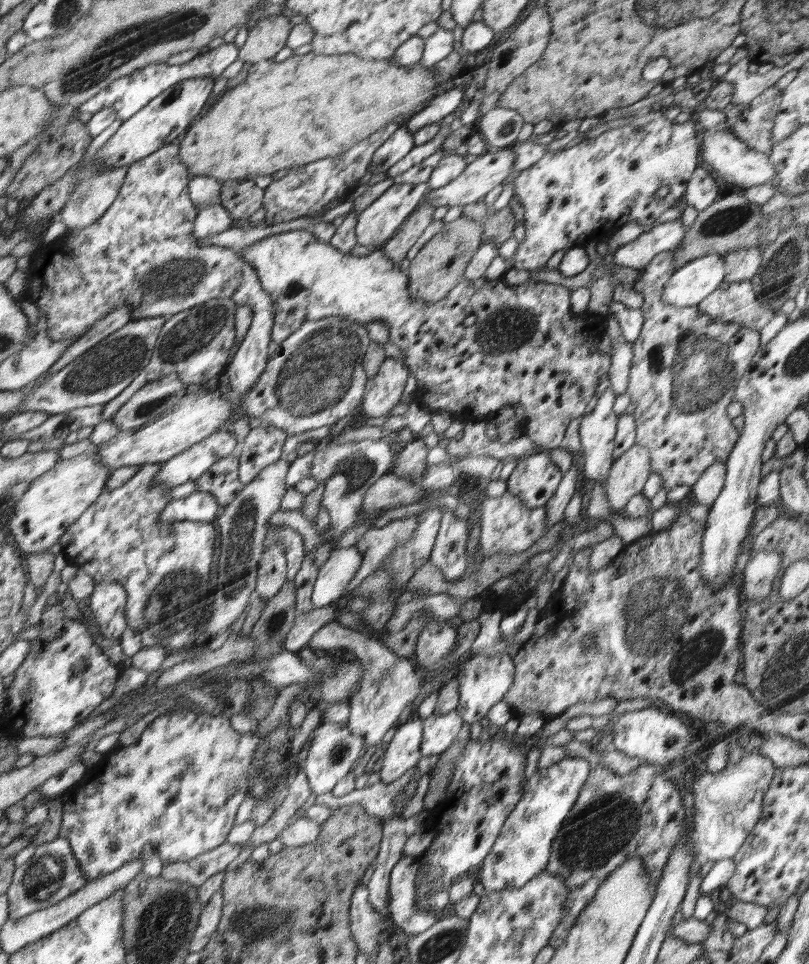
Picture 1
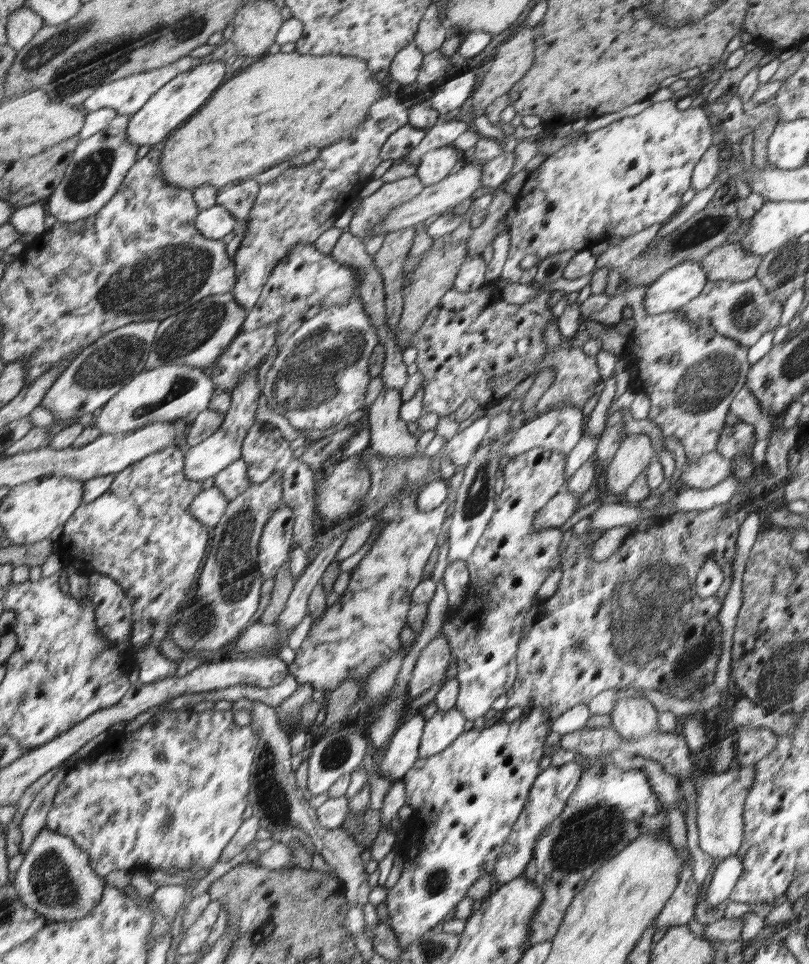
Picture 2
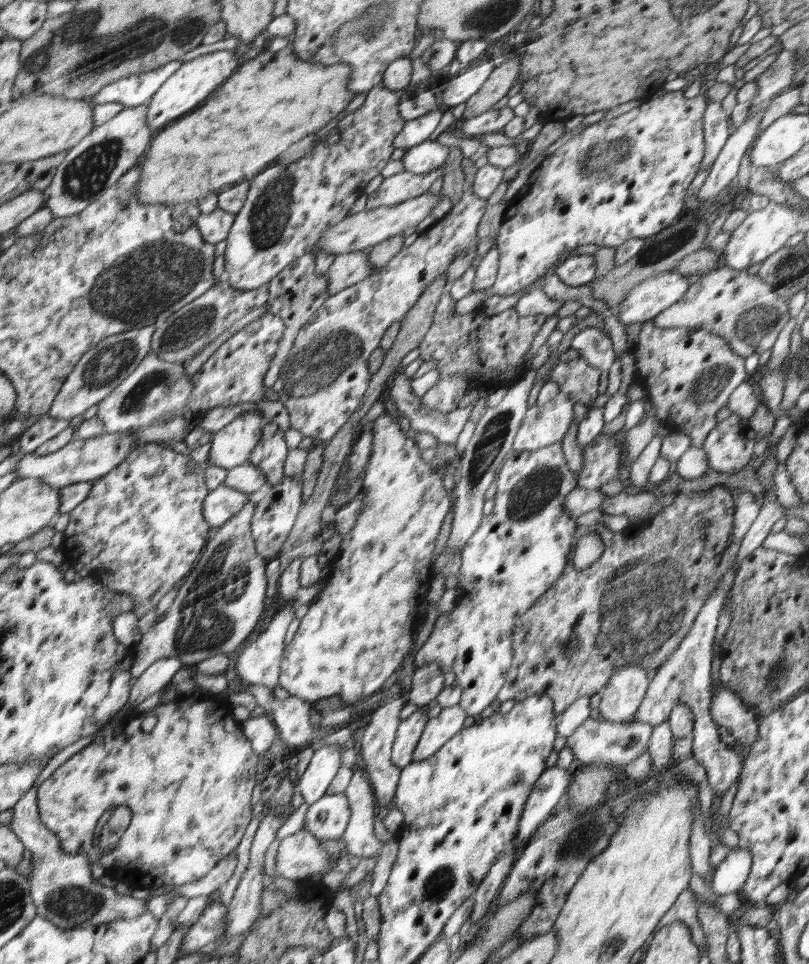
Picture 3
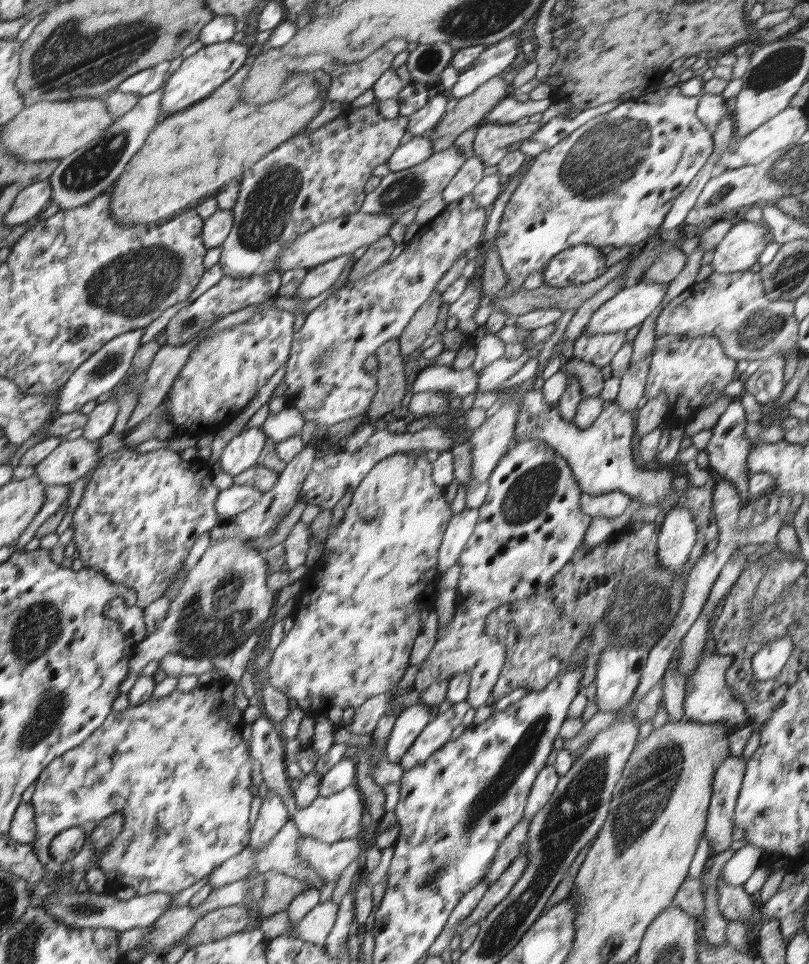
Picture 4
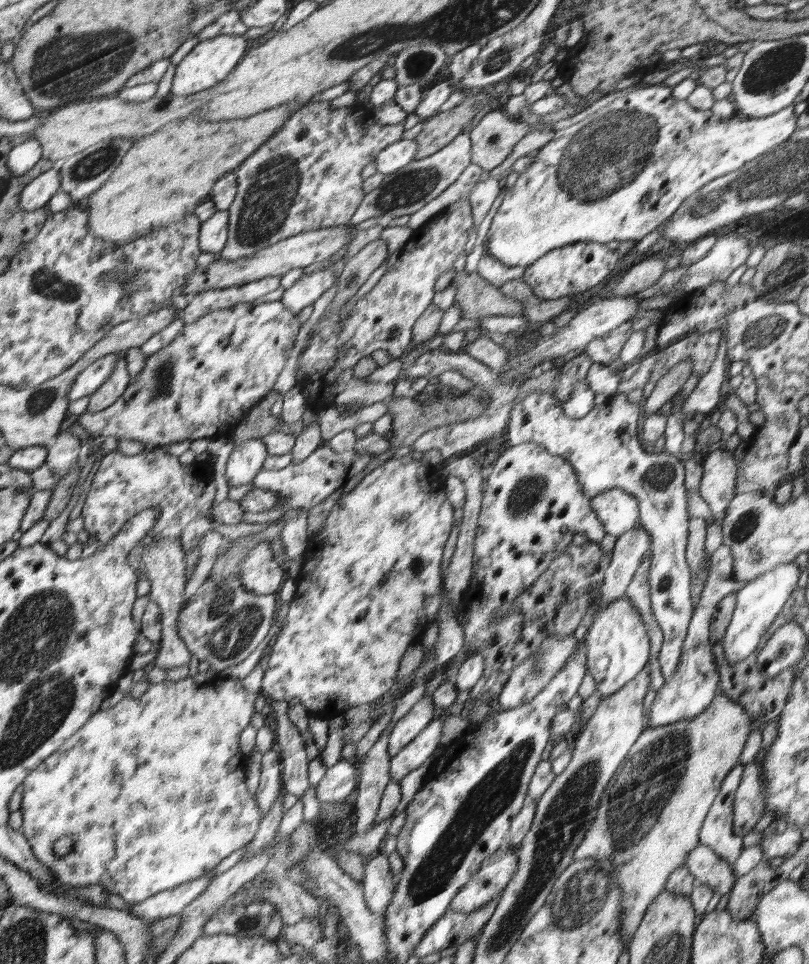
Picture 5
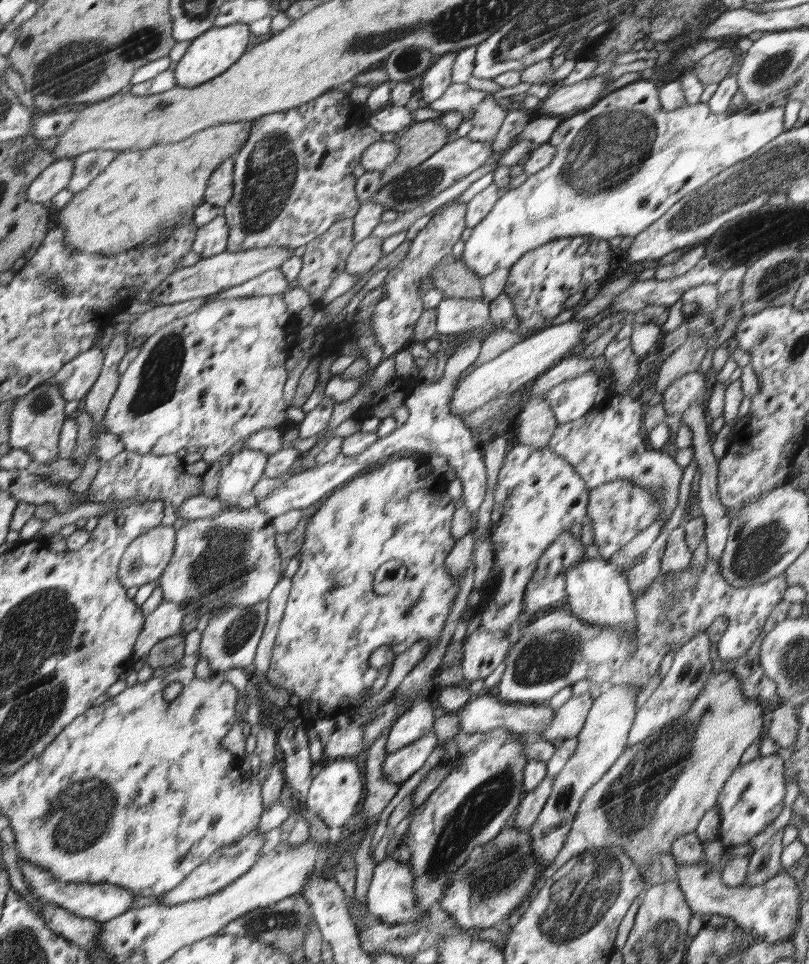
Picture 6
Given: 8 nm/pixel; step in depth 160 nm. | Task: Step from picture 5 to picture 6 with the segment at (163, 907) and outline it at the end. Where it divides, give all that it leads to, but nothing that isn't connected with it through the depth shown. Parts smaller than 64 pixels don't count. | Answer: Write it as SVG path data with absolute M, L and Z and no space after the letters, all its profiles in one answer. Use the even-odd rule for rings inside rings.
M254 830L252 833L246 834L246 838L238 840L233 845L218 848L212 856L208 856L206 862L202 862L198 868L194 868L182 880L181 885L162 895L159 903L174 906L186 901L198 901L221 892L226 886L233 884L243 877L244 874L248 873L250 869L253 869L256 861L258 861L258 857L260 857L260 853L262 853L262 847L264 847L264 834L258 834L258 830Z

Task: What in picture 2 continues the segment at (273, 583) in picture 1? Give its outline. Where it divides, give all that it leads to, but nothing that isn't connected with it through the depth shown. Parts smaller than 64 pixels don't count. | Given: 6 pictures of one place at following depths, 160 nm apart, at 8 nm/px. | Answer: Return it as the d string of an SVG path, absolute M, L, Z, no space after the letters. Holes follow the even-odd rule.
M280 503L274 509L273 516L266 521L261 534L260 553L257 561L261 563L262 574L266 578L274 577L289 559L293 548L293 529L296 524L294 510L286 503Z

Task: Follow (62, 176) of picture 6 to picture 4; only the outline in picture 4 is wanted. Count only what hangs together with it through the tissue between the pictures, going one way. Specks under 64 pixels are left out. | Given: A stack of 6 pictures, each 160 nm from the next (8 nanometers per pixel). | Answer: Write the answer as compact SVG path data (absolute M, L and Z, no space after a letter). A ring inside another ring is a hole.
M42 179L23 190L16 199L12 210L7 213L4 224L16 226L40 216L53 202L51 179Z

